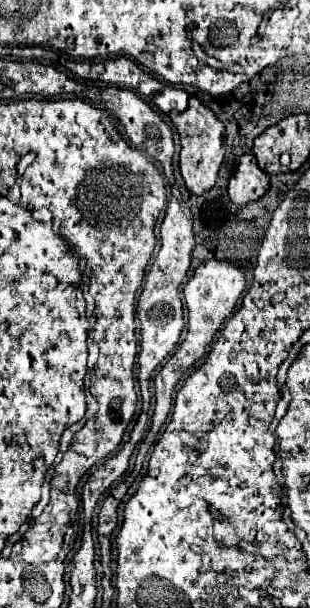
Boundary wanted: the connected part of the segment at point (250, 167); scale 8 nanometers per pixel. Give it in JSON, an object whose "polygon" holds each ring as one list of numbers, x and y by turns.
{"polygon":[[243,154,237,160,235,172,229,178,227,194,229,200,237,206,243,206,247,202,253,202,265,194,269,186,269,176,257,166,257,160,253,154]]}

